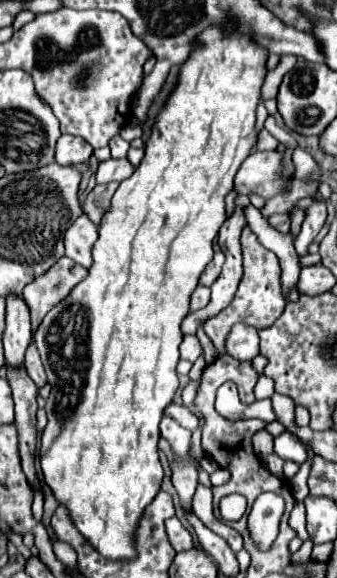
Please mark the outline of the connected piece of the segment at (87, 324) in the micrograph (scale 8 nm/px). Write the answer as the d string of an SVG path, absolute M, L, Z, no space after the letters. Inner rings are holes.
M220 26L206 28L204 34L200 34L200 42L204 46L192 50L190 58L180 68L178 86L156 118L156 124L152 128L152 136L146 142L146 154L144 154L140 166L134 170L134 174L130 178L120 182L120 186L112 198L112 208L104 214L104 220L98 230L100 238L96 240L94 248L92 248L94 264L90 268L90 274L80 282L80 286L76 286L72 290L72 294L68 298L64 298L56 308L52 308L46 314L46 318L42 320L42 324L38 326L38 330L34 334L34 344L40 350L42 364L46 368L46 378L48 378L48 384L52 386L50 396L44 406L46 416L48 416L48 424L42 432L42 444L38 450L44 484L52 490L56 502L68 510L70 518L74 518L72 522L74 522L76 530L80 530L80 534L84 538L88 538L88 542L92 544L92 548L96 552L100 552L104 558L108 558L112 562L136 558L136 546L134 546L136 536L134 534L140 524L140 514L152 502L152 498L156 498L156 494L160 492L164 472L162 472L162 464L158 458L158 440L160 440L158 424L164 414L164 408L172 402L174 392L178 390L176 364L178 364L178 346L182 342L180 324L182 324L182 318L186 318L186 314L190 312L190 296L198 286L198 278L204 272L206 264L212 260L212 240L218 236L218 230L226 220L224 198L234 188L234 176L256 144L256 126L254 126L256 124L256 106L260 102L260 88L262 88L262 82L266 76L268 52L262 50L260 46L256 46L244 34L230 32L228 36L222 36Z

